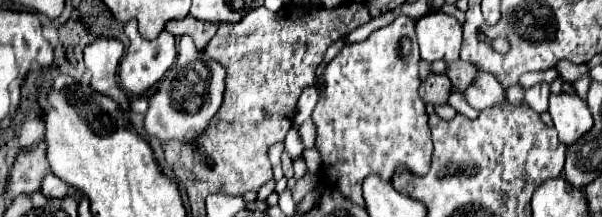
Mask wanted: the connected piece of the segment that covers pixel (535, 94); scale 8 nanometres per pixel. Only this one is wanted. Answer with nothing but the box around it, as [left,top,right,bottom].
[525,83,551,113]

